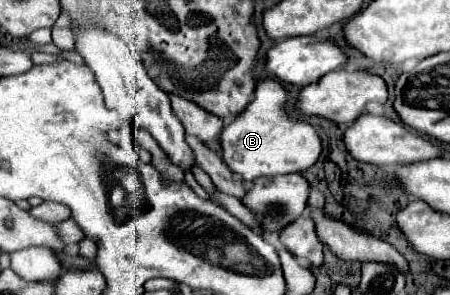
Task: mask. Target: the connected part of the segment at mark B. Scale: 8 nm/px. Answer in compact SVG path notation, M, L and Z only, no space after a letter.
M261 79L257 83L255 99L247 109L229 123L221 133L223 161L231 171L239 173L243 181L253 181L263 175L281 175L281 173L301 173L313 167L323 151L321 137L313 125L309 125L299 115L293 115L285 109L289 99L289 89L277 79Z

